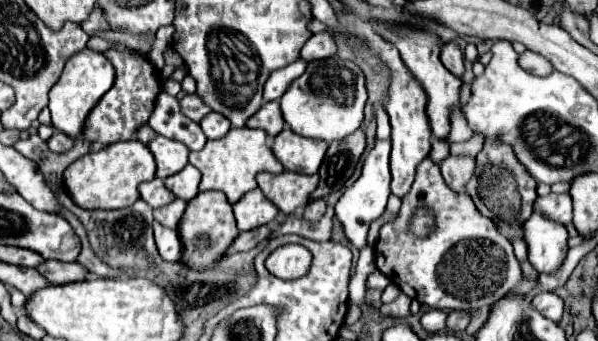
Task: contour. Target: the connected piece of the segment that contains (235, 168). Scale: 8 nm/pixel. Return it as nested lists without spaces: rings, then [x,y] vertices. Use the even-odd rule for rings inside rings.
[[[233,127],[223,139],[207,141],[207,145],[201,151],[193,151],[189,155],[189,163],[197,167],[203,175],[199,191],[209,191],[209,189],[223,191],[229,203],[237,203],[247,191],[257,187],[255,177],[259,171],[269,171],[269,173],[285,171],[269,145],[267,133],[263,133],[263,129],[251,129],[251,127],[241,127],[241,129]]]

